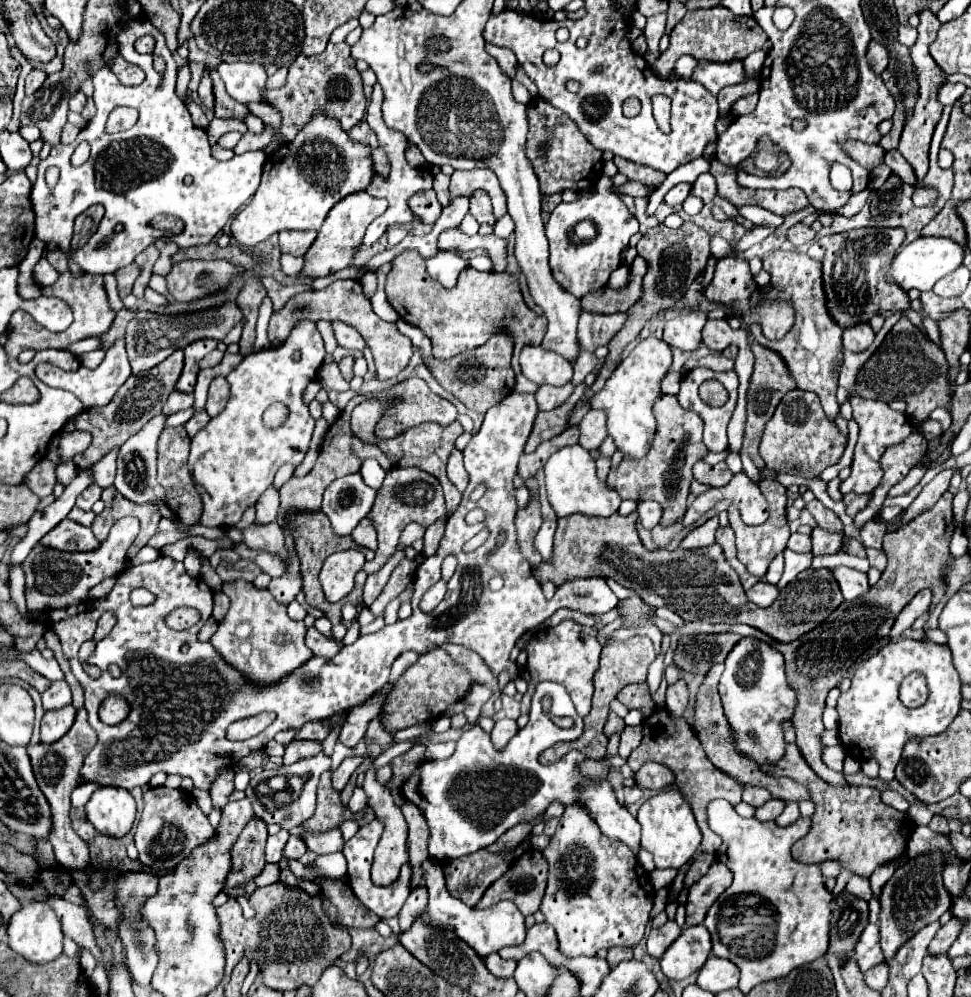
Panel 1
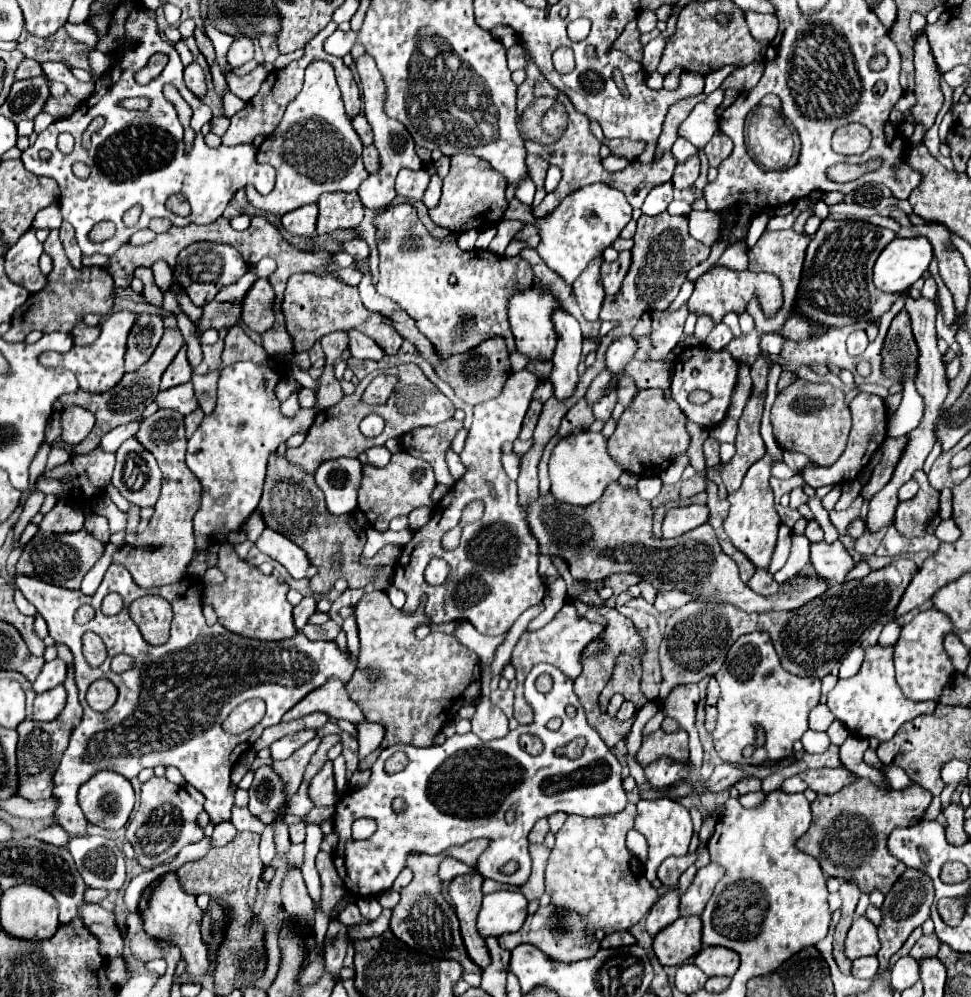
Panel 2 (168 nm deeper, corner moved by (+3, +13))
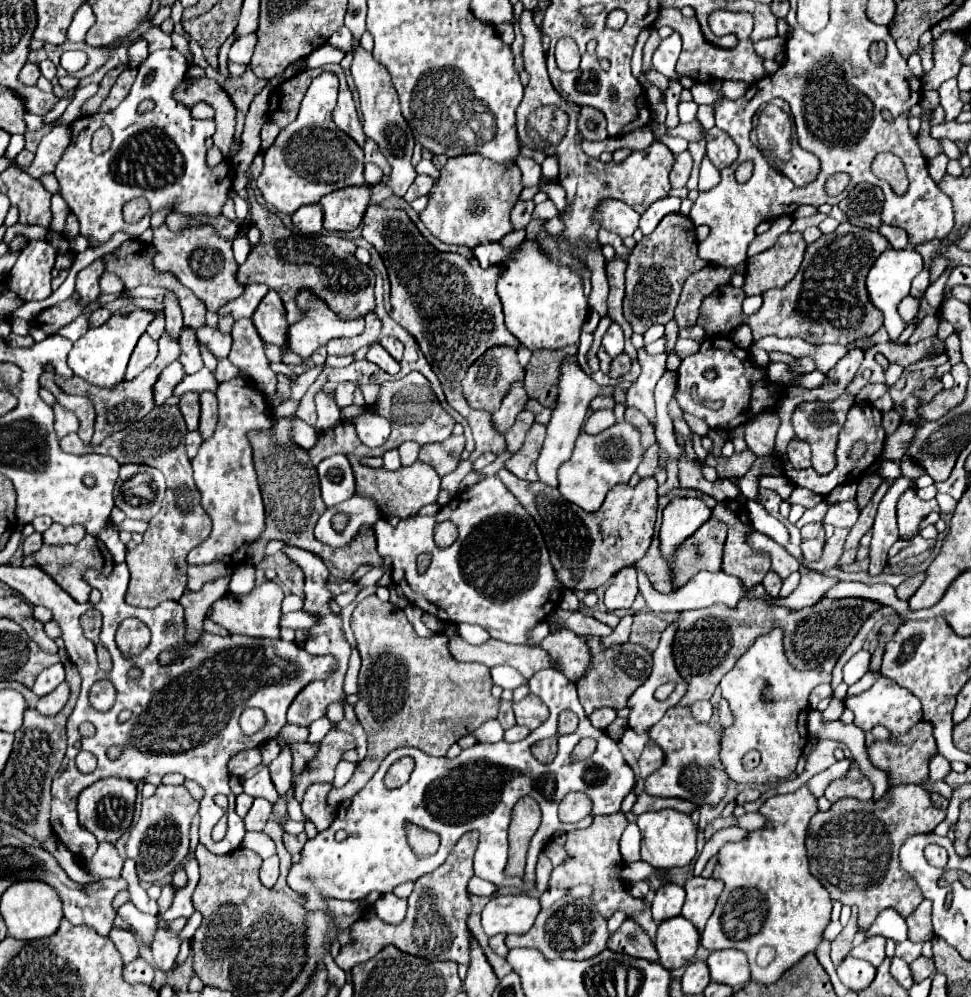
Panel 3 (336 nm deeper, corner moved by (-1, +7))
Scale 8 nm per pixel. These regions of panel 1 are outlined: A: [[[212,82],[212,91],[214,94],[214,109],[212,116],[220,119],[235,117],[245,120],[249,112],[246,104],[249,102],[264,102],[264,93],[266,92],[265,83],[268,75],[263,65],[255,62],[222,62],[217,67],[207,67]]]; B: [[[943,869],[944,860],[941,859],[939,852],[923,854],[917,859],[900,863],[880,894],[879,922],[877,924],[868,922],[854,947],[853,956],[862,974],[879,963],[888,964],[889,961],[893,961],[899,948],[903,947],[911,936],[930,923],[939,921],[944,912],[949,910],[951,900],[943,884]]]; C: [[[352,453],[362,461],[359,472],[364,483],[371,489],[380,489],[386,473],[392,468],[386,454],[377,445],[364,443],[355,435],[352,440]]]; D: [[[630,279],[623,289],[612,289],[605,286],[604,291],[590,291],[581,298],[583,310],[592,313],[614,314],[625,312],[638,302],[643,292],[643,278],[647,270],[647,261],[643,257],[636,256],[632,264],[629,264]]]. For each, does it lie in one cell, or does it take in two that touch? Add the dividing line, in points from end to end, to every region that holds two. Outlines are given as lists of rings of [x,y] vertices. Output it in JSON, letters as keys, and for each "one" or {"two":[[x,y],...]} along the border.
{"A":{"two":[[217,67],[216,70],[225,91],[236,101],[245,104]]},"B":{"two":[[878,923],[878,942],[884,961]]},"C":{"two":[[362,462],[366,458],[374,458],[387,471]]},"D":"one"}

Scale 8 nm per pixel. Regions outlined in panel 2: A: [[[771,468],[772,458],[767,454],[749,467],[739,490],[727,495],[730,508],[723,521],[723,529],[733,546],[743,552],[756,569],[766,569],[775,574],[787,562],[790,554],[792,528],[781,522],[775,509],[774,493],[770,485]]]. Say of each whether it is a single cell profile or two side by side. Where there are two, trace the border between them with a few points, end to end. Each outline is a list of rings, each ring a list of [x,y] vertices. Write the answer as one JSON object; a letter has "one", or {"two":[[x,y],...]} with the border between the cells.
{"A":{"two":[[782,522],[778,528],[774,548],[766,569]]}}

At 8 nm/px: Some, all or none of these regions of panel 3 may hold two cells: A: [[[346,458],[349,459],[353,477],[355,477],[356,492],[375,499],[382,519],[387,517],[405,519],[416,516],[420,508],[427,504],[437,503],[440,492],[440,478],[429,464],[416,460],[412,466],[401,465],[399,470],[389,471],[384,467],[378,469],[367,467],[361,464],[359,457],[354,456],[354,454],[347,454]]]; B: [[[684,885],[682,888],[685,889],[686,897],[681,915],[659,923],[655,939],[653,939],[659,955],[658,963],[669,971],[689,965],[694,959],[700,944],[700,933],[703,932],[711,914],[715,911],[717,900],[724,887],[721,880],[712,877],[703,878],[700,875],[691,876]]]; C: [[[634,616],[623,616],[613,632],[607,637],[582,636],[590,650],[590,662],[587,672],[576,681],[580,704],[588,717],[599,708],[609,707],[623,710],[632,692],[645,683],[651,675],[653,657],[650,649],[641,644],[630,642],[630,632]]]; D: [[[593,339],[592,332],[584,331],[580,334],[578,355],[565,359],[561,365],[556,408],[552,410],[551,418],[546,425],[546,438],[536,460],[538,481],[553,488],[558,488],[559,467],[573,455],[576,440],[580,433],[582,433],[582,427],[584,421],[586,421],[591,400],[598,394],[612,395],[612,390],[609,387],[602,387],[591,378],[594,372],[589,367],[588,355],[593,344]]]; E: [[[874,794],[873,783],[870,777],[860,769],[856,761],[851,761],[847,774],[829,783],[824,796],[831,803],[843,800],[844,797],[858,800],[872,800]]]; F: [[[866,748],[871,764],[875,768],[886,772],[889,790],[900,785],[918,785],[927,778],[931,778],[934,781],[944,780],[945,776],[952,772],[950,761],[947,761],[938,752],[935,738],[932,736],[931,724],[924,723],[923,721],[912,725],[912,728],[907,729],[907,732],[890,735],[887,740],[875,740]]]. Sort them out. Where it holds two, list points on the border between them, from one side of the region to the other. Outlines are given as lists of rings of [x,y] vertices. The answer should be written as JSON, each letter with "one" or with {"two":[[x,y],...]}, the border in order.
{"A":"one","B":{"two":[[681,915],[691,924],[699,933]]},"C":{"two":[[603,638],[601,642],[605,646],[623,643],[628,640]]},"D":{"two":[[578,355],[578,366],[590,377]]},"E":"one","F":{"two":[[937,751],[927,761],[928,777]]}}

